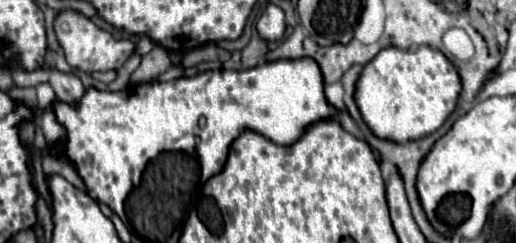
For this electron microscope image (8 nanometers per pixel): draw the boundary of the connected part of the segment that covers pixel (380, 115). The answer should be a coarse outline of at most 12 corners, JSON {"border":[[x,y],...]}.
{"border":[[387,47],[355,103],[373,135],[407,143],[453,113],[459,73],[441,51]]}

